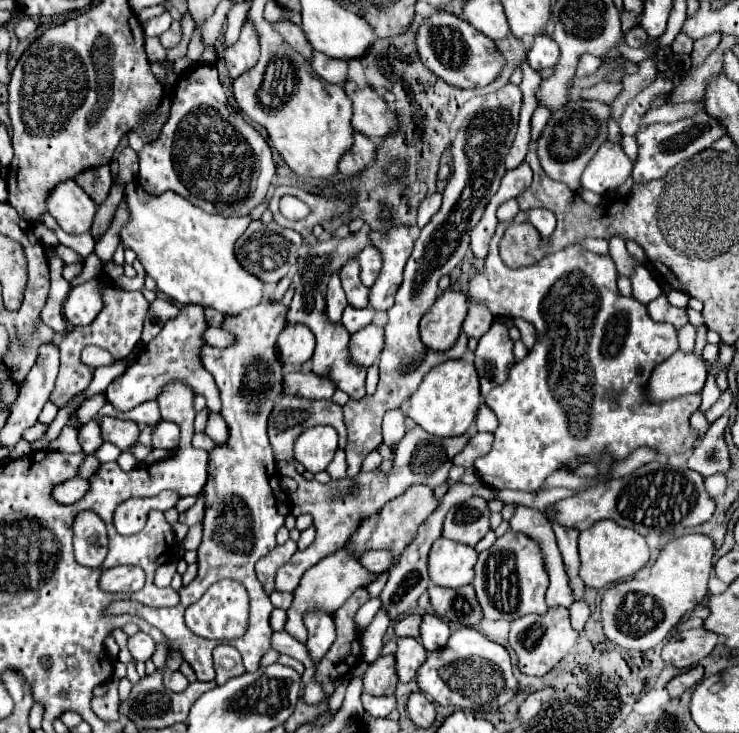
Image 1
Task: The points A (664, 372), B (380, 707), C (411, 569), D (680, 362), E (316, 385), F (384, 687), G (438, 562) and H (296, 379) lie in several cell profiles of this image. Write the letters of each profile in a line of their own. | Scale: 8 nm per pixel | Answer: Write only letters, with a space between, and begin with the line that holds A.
A D
B
C
E H
F
G

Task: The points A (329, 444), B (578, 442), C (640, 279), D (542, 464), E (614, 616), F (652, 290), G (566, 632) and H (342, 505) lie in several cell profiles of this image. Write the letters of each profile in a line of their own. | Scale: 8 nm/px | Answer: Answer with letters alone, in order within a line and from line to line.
A
B D
C F
E
G
H

